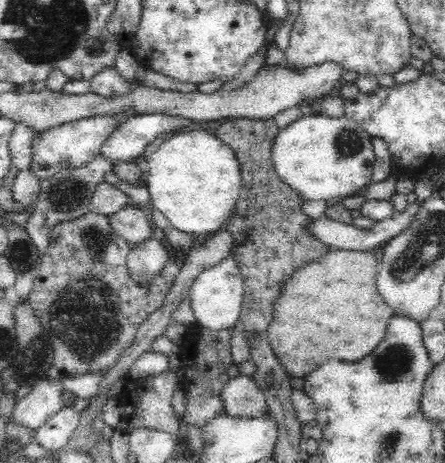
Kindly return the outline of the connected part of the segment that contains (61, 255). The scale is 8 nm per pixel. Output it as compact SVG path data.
M89 211L74 220L59 222L50 230L48 250L39 258L38 278L33 282L28 300L52 343L53 362L47 372L49 379L78 378L111 367L122 351L134 342L140 324L163 306L180 268L171 259L158 276L148 280L148 284L136 284L127 267L129 251L128 243L113 234L109 218L99 213Z

